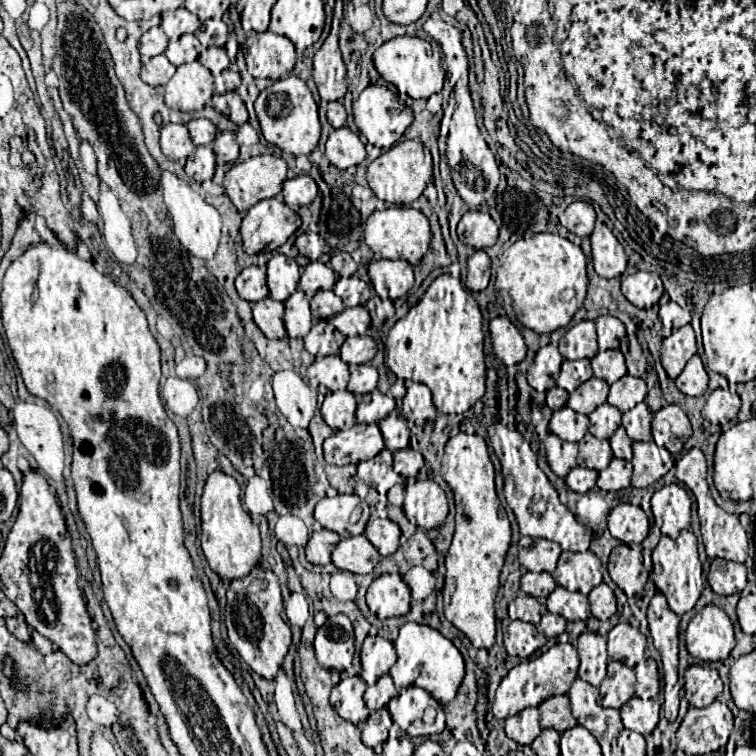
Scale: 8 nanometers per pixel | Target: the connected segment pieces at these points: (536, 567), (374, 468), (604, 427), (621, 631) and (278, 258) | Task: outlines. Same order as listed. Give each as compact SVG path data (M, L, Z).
M522 536L518 542L520 564L530 572L554 572L560 552L562 550L552 540Z
M382 450L380 454L376 454L370 460L364 460L358 464L358 478L368 484L368 486L378 486L378 490L382 492L380 496L386 498L386 492L394 486L394 484L404 484L404 478L398 476L392 470L392 452L390 450Z
M600 404L590 416L590 434L596 438L610 438L620 426L622 412L610 404Z
M618 624L608 634L608 656L612 660L624 662L626 666L634 668L642 658L646 650L646 636L630 626L630 624Z
M274 254L268 262L268 288L270 296L274 300L284 302L290 294L296 292L300 280L298 264L294 258L288 258L284 254Z

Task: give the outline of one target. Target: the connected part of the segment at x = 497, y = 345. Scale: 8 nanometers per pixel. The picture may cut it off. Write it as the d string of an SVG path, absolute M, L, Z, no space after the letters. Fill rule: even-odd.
M498 316L490 322L490 334L492 334L492 346L494 354L506 364L514 366L524 360L526 356L526 344L520 334L520 330L508 320L508 316Z

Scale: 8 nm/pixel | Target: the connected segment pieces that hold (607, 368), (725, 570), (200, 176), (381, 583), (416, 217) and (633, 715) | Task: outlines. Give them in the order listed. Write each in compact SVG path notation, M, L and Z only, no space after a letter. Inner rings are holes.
M604 350L598 352L592 358L592 370L596 378L606 380L608 384L614 384L616 380L620 380L628 370L624 364L624 356L620 350Z
M714 558L710 564L707 582L716 594L736 594L744 590L746 584L746 566L738 562L726 562L722 558Z
M198 146L186 160L186 176L196 180L196 182L204 182L210 180L214 176L214 152L210 146Z
M400 574L378 576L366 592L368 608L380 620L404 616L410 610L410 600L410 588Z
M394 206L394 208L376 210L370 214L364 230L364 240L382 258L388 258L388 260L402 258L402 260L408 260L410 264L418 264L418 260L428 252L432 232L430 232L428 218L420 210L414 210L410 206L402 206L402 208Z
M632 696L620 708L624 728L634 730L634 732L644 734L644 736L656 728L658 712L660 712L660 704L656 700L642 700L638 696Z

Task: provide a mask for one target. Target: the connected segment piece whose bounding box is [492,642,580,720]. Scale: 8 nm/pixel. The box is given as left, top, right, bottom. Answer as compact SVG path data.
M558 642L554 644L550 650L546 650L544 654L540 654L534 660L526 660L520 662L518 666L514 666L500 682L498 690L496 690L496 698L492 704L492 714L496 720L504 720L508 716L518 714L520 710L528 708L528 706L538 706L542 700L550 698L550 696L558 696L558 694L566 694L570 690L570 684L576 680L578 676L578 652L570 642Z

